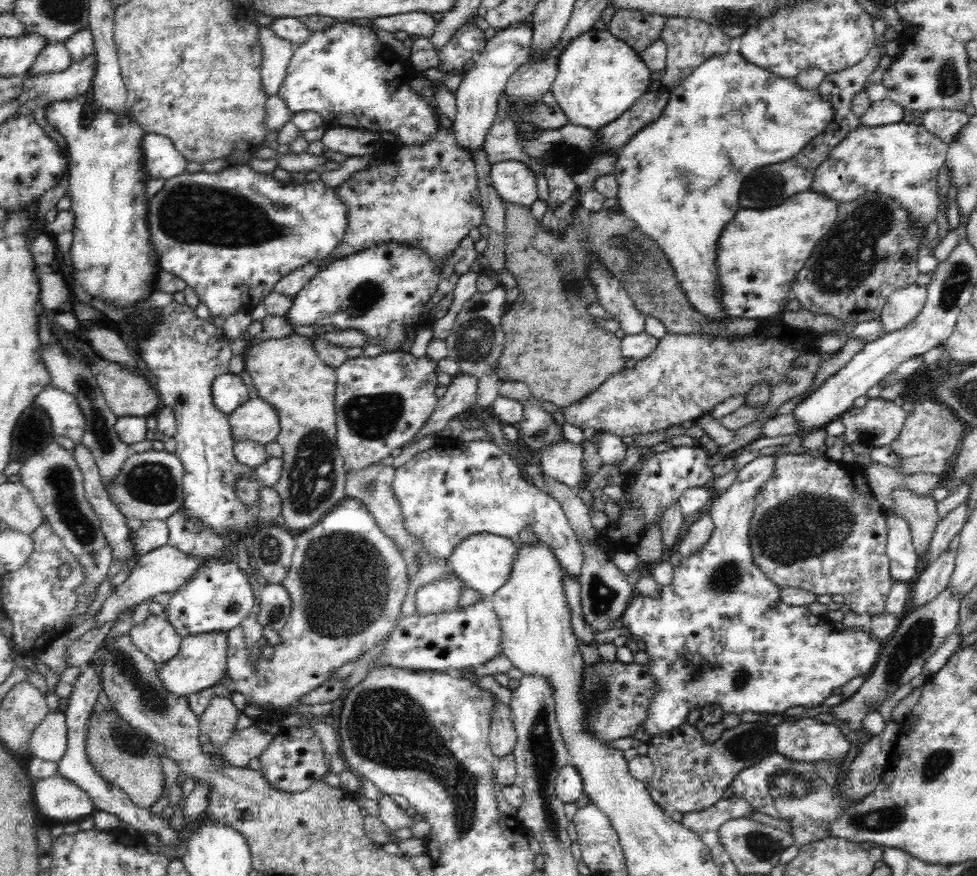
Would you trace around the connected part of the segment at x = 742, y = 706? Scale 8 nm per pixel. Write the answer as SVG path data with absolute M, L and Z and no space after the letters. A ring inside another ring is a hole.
M774 452L768 457L757 458L748 462L731 486L721 495L714 495L711 504L708 508L708 513L712 522L714 523L714 531L711 540L704 548L698 552L691 554L688 558L683 558L679 566L674 569L673 581L669 586L661 587L660 597L649 597L644 595L634 595L628 603L624 614L621 616L623 626L626 627L634 636L638 636L646 644L645 652L650 656L651 661L647 667L652 673L652 677L656 680L657 693L652 697L649 704L649 713L645 720L645 729L648 734L656 736L660 732L668 732L676 726L680 726L682 722L686 722L686 715L690 712L690 708L698 706L706 706L706 704L720 704L723 712L728 714L738 714L740 712L757 712L766 715L780 715L792 706L802 706L807 710L808 708L816 708L822 704L826 704L825 700L832 696L836 691L839 691L841 686L848 683L852 678L858 676L868 676L872 673L872 668L876 664L876 656L880 654L882 642L878 641L876 637L868 633L860 631L860 629L844 629L840 632L834 632L830 628L831 621L826 618L820 618L820 615L815 616L810 613L806 607L788 606L786 603L778 604L778 588L768 577L758 568L753 561L751 545L749 540L750 522L753 517L753 512L756 506L756 495L761 489L761 486L770 478L774 478L776 474L776 462L780 456L784 456L784 452Z

